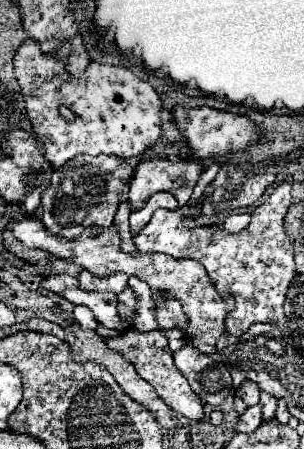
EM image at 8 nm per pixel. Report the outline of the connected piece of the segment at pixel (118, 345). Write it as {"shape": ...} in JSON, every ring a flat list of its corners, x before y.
{"shape":[[127,329,121,337,115,337,115,339,107,339,109,347,113,351,119,351,123,353,137,369,137,373,149,381,153,385,153,389,157,391,157,395,169,405,173,407,175,411,183,413,185,417,193,419,193,421,199,421,203,417,203,403,199,399,199,395,189,387,185,375,175,367,173,363,173,353,167,351,167,349,159,349,155,345,167,345,167,337,163,331,137,331,137,329]]}

